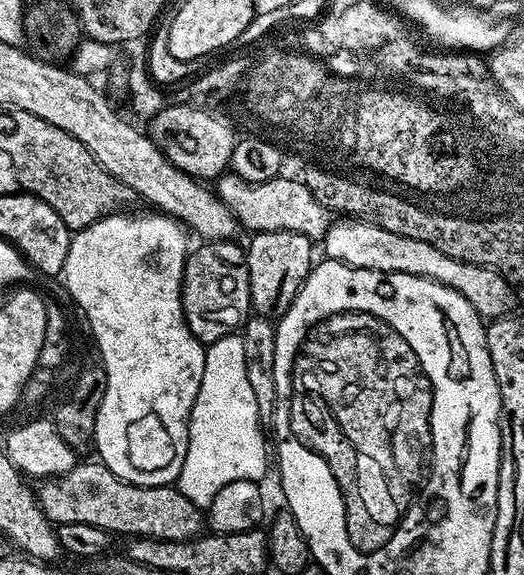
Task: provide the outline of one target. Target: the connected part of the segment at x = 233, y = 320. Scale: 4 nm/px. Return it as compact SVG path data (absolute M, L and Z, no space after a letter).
M234 239L207 240L186 258L182 276L184 319L192 335L205 346L241 330L252 313L246 250L236 242Z

